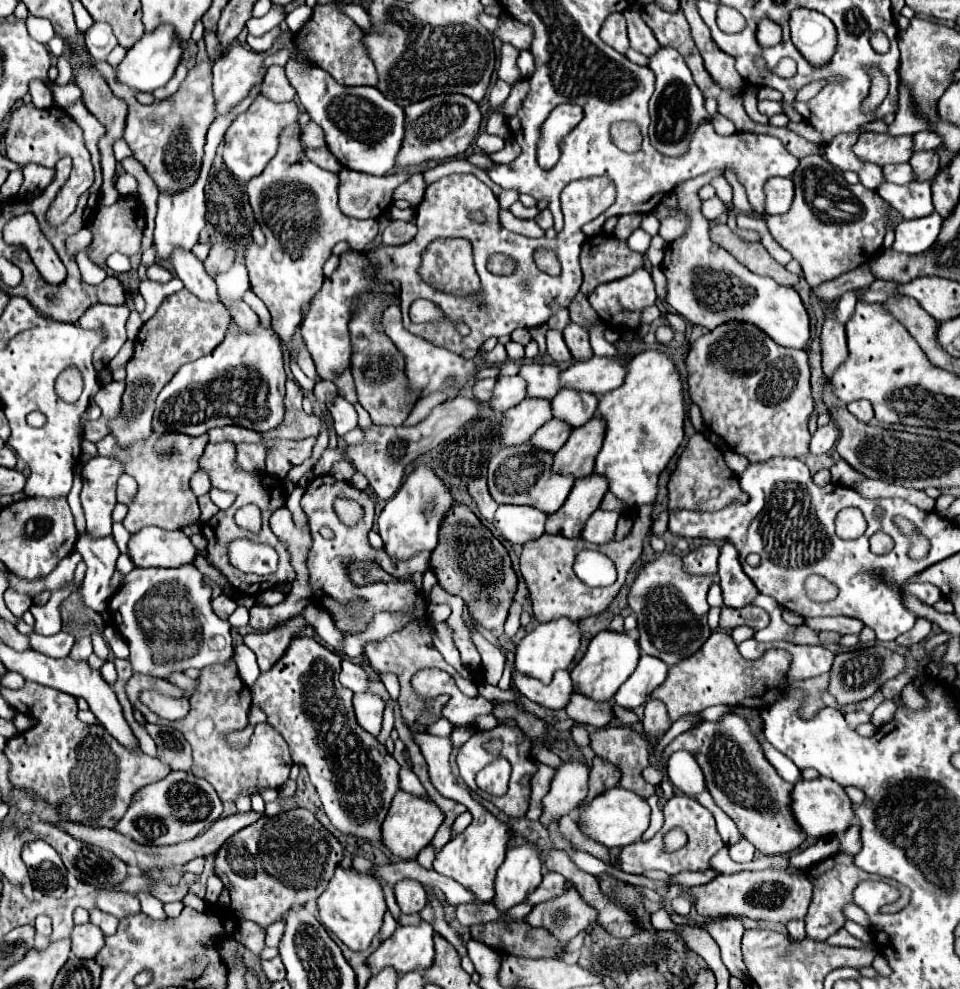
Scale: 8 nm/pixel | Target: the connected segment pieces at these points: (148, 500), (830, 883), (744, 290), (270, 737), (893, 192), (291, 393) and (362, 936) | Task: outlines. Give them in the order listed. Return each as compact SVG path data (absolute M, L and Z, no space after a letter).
M107 435L97 443L97 456L111 457L119 455L125 463L125 473L131 475L139 483L139 491L129 505L129 513L123 519L123 525L129 533L137 533L147 525L155 525L161 529L183 529L187 525L197 523L200 509L195 493L191 491L191 475L199 469L199 457L207 445L209 437L189 437L189 435L163 435L163 439L147 439L147 443L135 443L131 451L119 451L115 447L115 439Z
M837 853L821 863L817 863L817 867L811 867L811 881L813 881L813 901L809 905L809 911L805 915L805 929L807 929L807 937L813 941L825 941L827 937L831 937L835 931L839 931L845 923L845 915L843 915L843 905L851 903L851 893L855 889L855 885L861 879L867 879L869 875L865 871L855 867L855 863L851 863L851 855L845 853Z
M711 171L707 175L695 177L691 181L679 183L673 191L677 195L677 207L671 209L663 203L655 207L659 221L675 213L685 213L689 217L689 227L685 235L667 245L665 257L661 261L661 271L667 277L667 303L689 323L715 329L717 323L727 321L747 321L763 329L775 343L783 347L805 349L809 341L809 315L793 287L777 285L769 277L761 277L743 267L731 253L723 247L711 243L709 239L709 221L701 215L701 199L697 191L709 183L711 177L719 173Z
M229 659L229 663L223 663L223 665L211 665L211 667L201 669L201 675L199 675L197 685L189 699L191 701L189 715L185 719L173 721L173 723L159 719L153 711L149 711L139 701L139 691L143 691L143 689L163 691L169 687L179 689L165 679L145 677L145 675L135 673L127 681L125 691L127 691L127 697L133 705L133 709L141 711L149 723L173 725L175 729L179 729L185 735L185 739L191 743L191 747L201 747L201 779L205 779L213 785L213 789L219 793L221 801L235 801L241 793L247 793L253 797L253 795L259 795L263 789L279 789L289 779L289 771L293 767L289 747L287 747L285 739L269 723L255 725L255 733L251 735L251 745L245 749L239 749L239 751L231 749L223 741L223 737L227 733L231 733L233 729L249 725L249 707L252 704L249 687L241 681L233 659Z
M883 181L879 185L877 193L891 207L895 207L903 215L903 219L919 219L919 217L933 213L929 181L925 181L925 183L911 181L907 185L895 185L895 183Z
M287 379L287 419L277 427L277 431L263 433L265 439L305 439L305 437L317 437L321 431L321 419L315 415L307 415L301 407L303 391L295 383L295 379Z
M337 867L335 877L327 885L327 891L323 891L323 895L319 897L317 905L319 905L321 925L329 933L337 935L353 951L369 949L373 937L379 933L379 929L383 925L383 915L387 911L387 905L383 899L383 889L377 883L377 879L373 879L371 875L359 873L355 869L343 871L341 867Z

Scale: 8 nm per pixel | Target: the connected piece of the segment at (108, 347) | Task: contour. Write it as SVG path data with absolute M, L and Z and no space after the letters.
M97 303L97 305L91 305L79 319L79 325L85 329L103 327L103 331L107 331L107 339L93 353L93 365L97 371L105 369L109 361L119 353L123 343L127 341L127 335L125 335L127 317L129 317L129 309L125 305L113 307L113 305Z

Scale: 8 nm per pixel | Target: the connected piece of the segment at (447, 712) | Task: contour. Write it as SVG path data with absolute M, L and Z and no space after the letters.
M455 693L447 705L443 705L441 715L449 719L453 725L467 725L473 723L473 719L481 713L491 713L493 703L487 701L483 695L477 697L467 697L463 693Z

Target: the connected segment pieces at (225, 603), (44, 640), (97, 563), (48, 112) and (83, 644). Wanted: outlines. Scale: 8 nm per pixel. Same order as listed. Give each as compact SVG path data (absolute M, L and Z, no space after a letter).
M219 595L217 599L213 599L213 611L217 613L217 617L221 619L229 619L229 615L237 609L237 603L233 597L229 595Z
M59 631L57 635L51 635L51 637L43 637L43 635L33 633L33 635L29 635L29 639L31 639L31 647L35 651L39 651L47 657L55 657L55 659L67 657L73 643L75 643L75 637L67 631Z
M87 531L77 539L75 549L87 563L87 575L81 587L83 601L87 607L103 613L111 597L111 577L115 573L119 549L111 535L91 539Z
M25 103L19 109L11 113L9 125L5 129L5 155L7 159L15 161L17 165L27 165L27 163L37 163L43 167L55 167L55 163L69 155L75 163L75 167L81 163L87 169L93 169L89 151L83 145L83 131L69 119L69 115L61 107L51 107L51 109L35 109L33 103Z
M83 637L83 639L77 639L73 651L71 651L71 657L77 659L77 661L83 661L83 659L89 659L89 655L93 653L93 643L91 643L91 637Z

